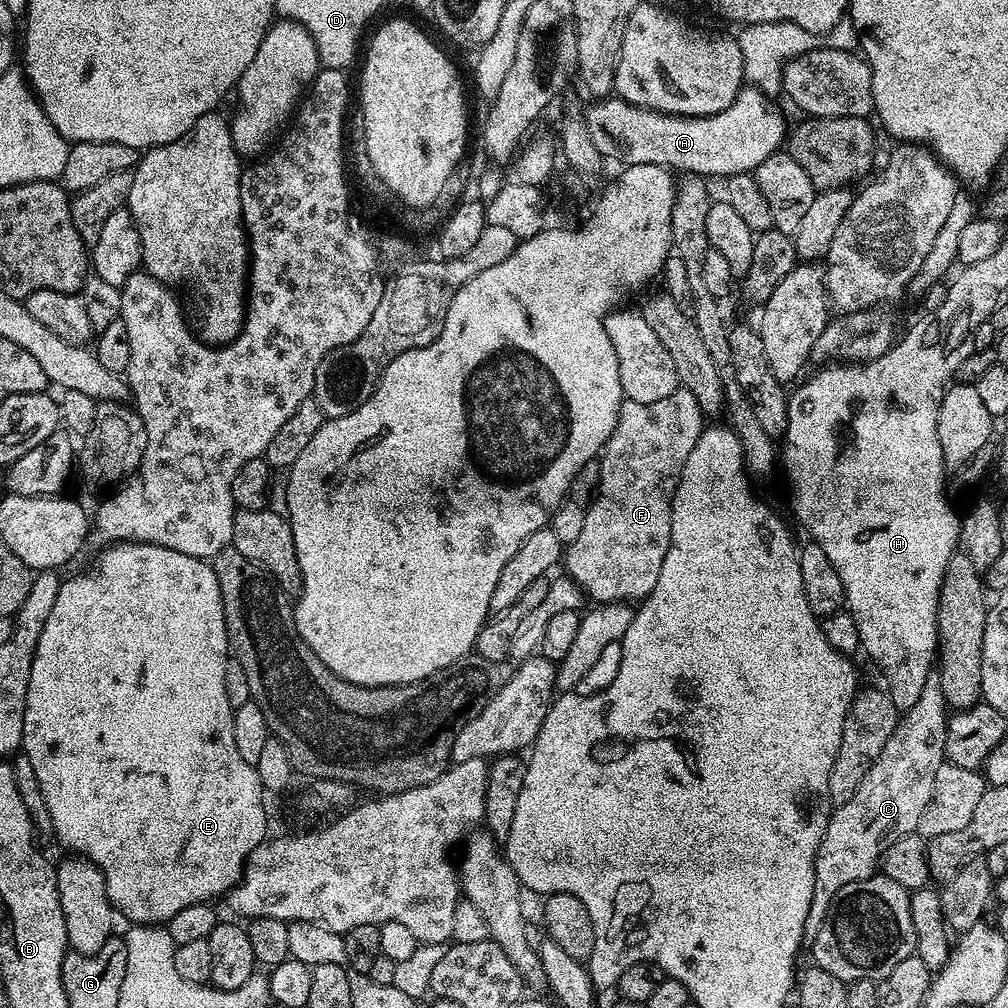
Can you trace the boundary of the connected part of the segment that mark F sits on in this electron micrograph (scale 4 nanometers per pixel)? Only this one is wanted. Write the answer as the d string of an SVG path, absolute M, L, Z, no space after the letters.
M679 386L669 397L661 398L658 402L639 403L625 399L624 403L620 405L618 422L614 426L610 438L604 443L602 455L599 457L600 485L596 491L596 499L587 505L586 523L582 526L582 531L578 534L578 538L574 538L574 542L567 545L566 548L566 564L568 560L567 575L571 576L580 585L589 601L592 600L597 605L613 602L633 602L632 600L640 602L654 590L654 582L658 582L658 574L662 571L662 562L666 562L666 554L672 545L672 495L676 487L678 487L682 466L686 462L686 458L690 458L690 450L694 450L694 446L704 432L705 427L706 417L704 411L698 406L694 394L690 394L690 390L683 386Z

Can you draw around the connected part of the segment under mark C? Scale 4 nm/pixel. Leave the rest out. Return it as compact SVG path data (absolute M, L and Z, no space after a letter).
M930 675L918 702L899 717L886 746L882 746L882 754L864 771L851 796L837 807L841 808L829 815L826 834L816 851L816 881L810 914L806 914L805 941L811 942L822 930L824 916L842 886L877 875L884 851L894 846L898 838L916 832L922 810L926 810L934 790L934 774L938 774L938 766L946 763L944 747L949 717L939 675Z

